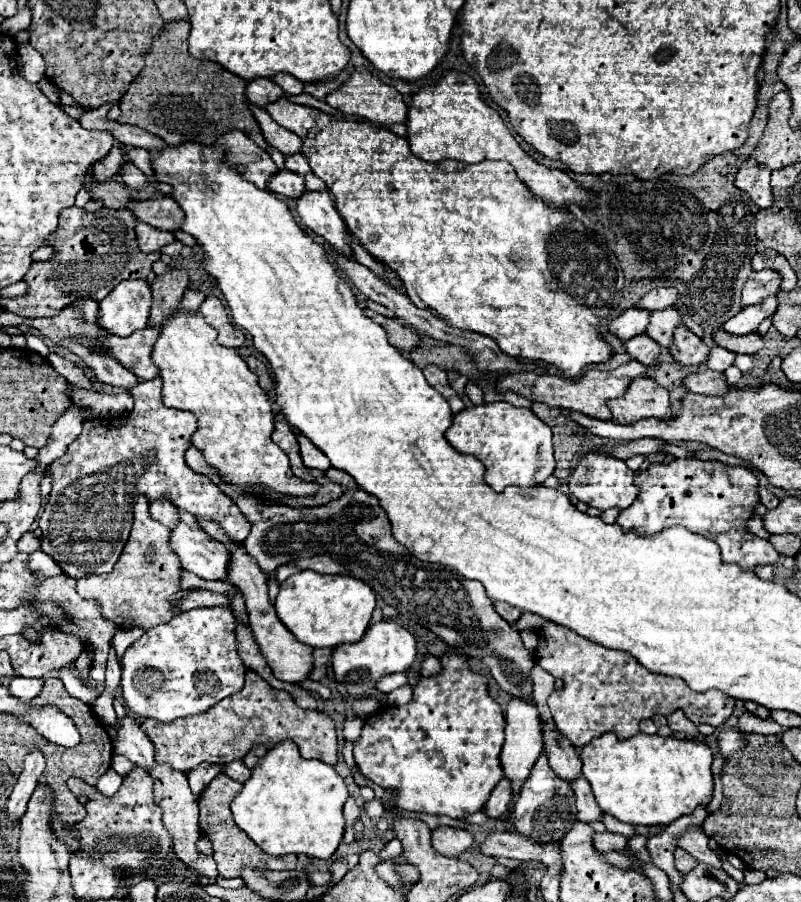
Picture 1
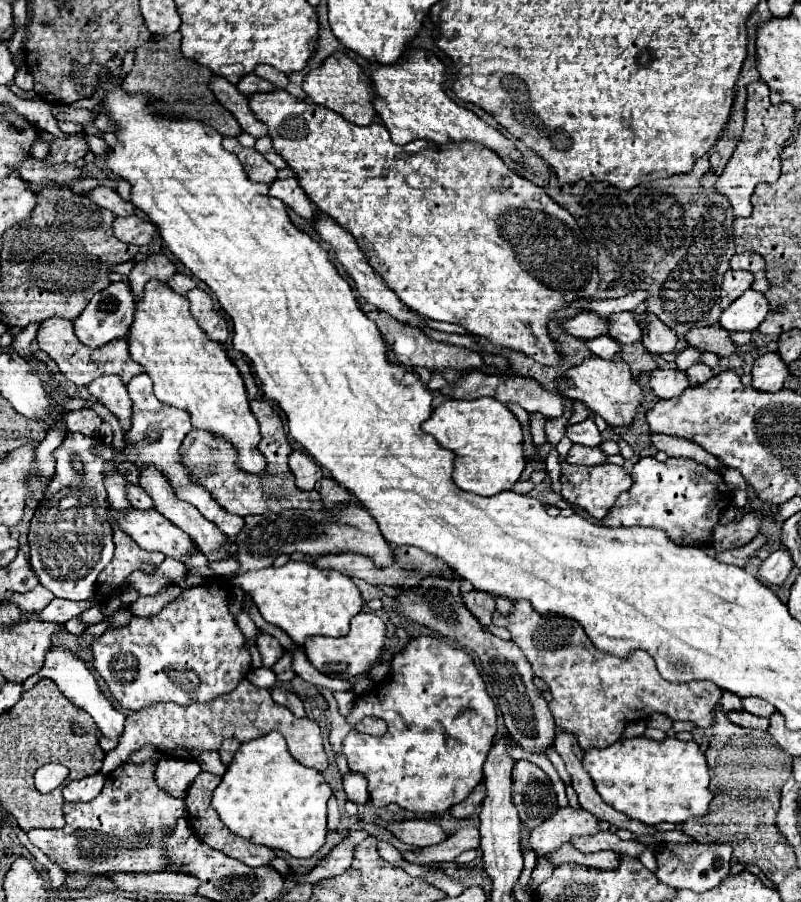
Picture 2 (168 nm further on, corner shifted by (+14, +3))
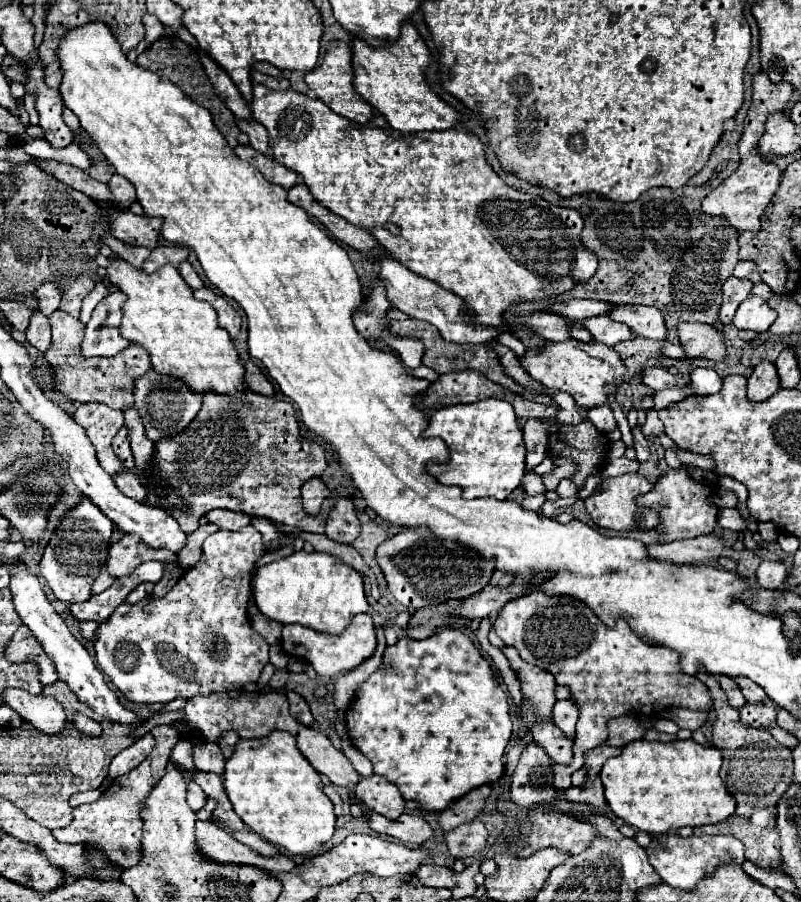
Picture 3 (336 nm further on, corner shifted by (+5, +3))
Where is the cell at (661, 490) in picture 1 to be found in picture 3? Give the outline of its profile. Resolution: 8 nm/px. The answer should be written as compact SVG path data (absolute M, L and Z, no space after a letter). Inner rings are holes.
M679 467L665 471L653 483L653 489L649 493L637 497L637 505L657 511L659 525L655 527L655 531L659 535L659 543L671 543L675 539L689 539L689 537L713 533L719 517L719 507L711 501L713 493L715 493L713 487L693 479L687 467Z

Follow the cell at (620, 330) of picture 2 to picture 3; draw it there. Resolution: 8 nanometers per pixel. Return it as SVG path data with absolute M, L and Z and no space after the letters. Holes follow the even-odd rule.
M599 315L599 317L589 317L583 321L583 327L595 337L595 341L605 343L609 347L621 343L621 341L629 341L633 339L631 329L627 329L627 325L613 321L607 315Z

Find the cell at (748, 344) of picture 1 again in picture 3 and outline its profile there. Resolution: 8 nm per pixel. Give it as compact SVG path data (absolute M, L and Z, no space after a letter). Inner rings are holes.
M681 323L677 331L687 357L707 357L713 361L723 361L727 357L723 331L715 329L713 325Z

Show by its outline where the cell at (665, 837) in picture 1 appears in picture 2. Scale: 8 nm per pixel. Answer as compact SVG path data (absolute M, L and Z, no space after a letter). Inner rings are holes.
M598 831L598 833L588 835L588 837L572 837L570 843L582 853L596 853L596 851L610 849L614 853L626 853L630 857L638 857L638 853L644 849L642 843L622 841L618 835L608 833L608 831Z

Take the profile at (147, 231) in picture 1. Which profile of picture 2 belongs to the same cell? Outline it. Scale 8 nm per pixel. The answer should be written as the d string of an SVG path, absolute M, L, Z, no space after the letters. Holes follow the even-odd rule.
M130 215L130 217L116 217L112 223L112 231L124 243L148 245L156 233L156 227L150 221L144 221L136 215Z

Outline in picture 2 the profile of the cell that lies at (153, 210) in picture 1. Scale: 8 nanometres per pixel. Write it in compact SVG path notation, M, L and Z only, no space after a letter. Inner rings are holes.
M96 187L88 191L88 199L100 207L110 209L114 215L118 217L126 217L126 215L134 215L134 205L130 201L122 201L118 197L118 193L114 193L114 189L110 187Z

